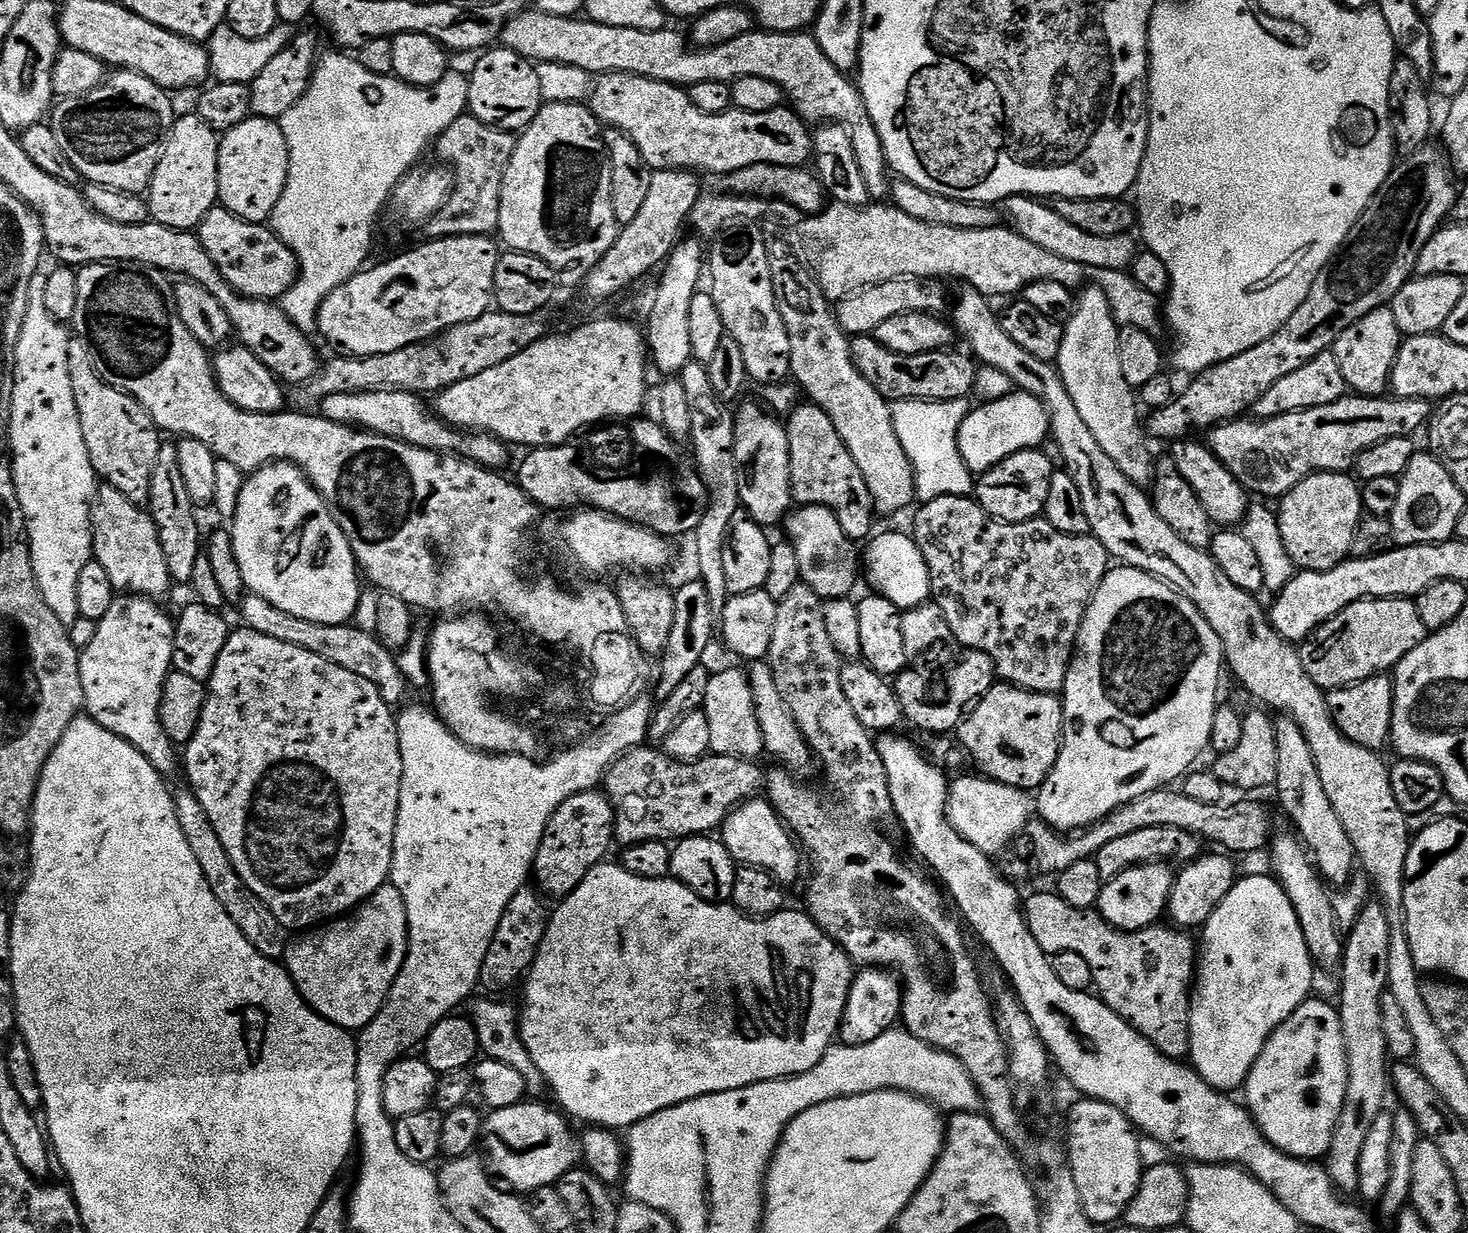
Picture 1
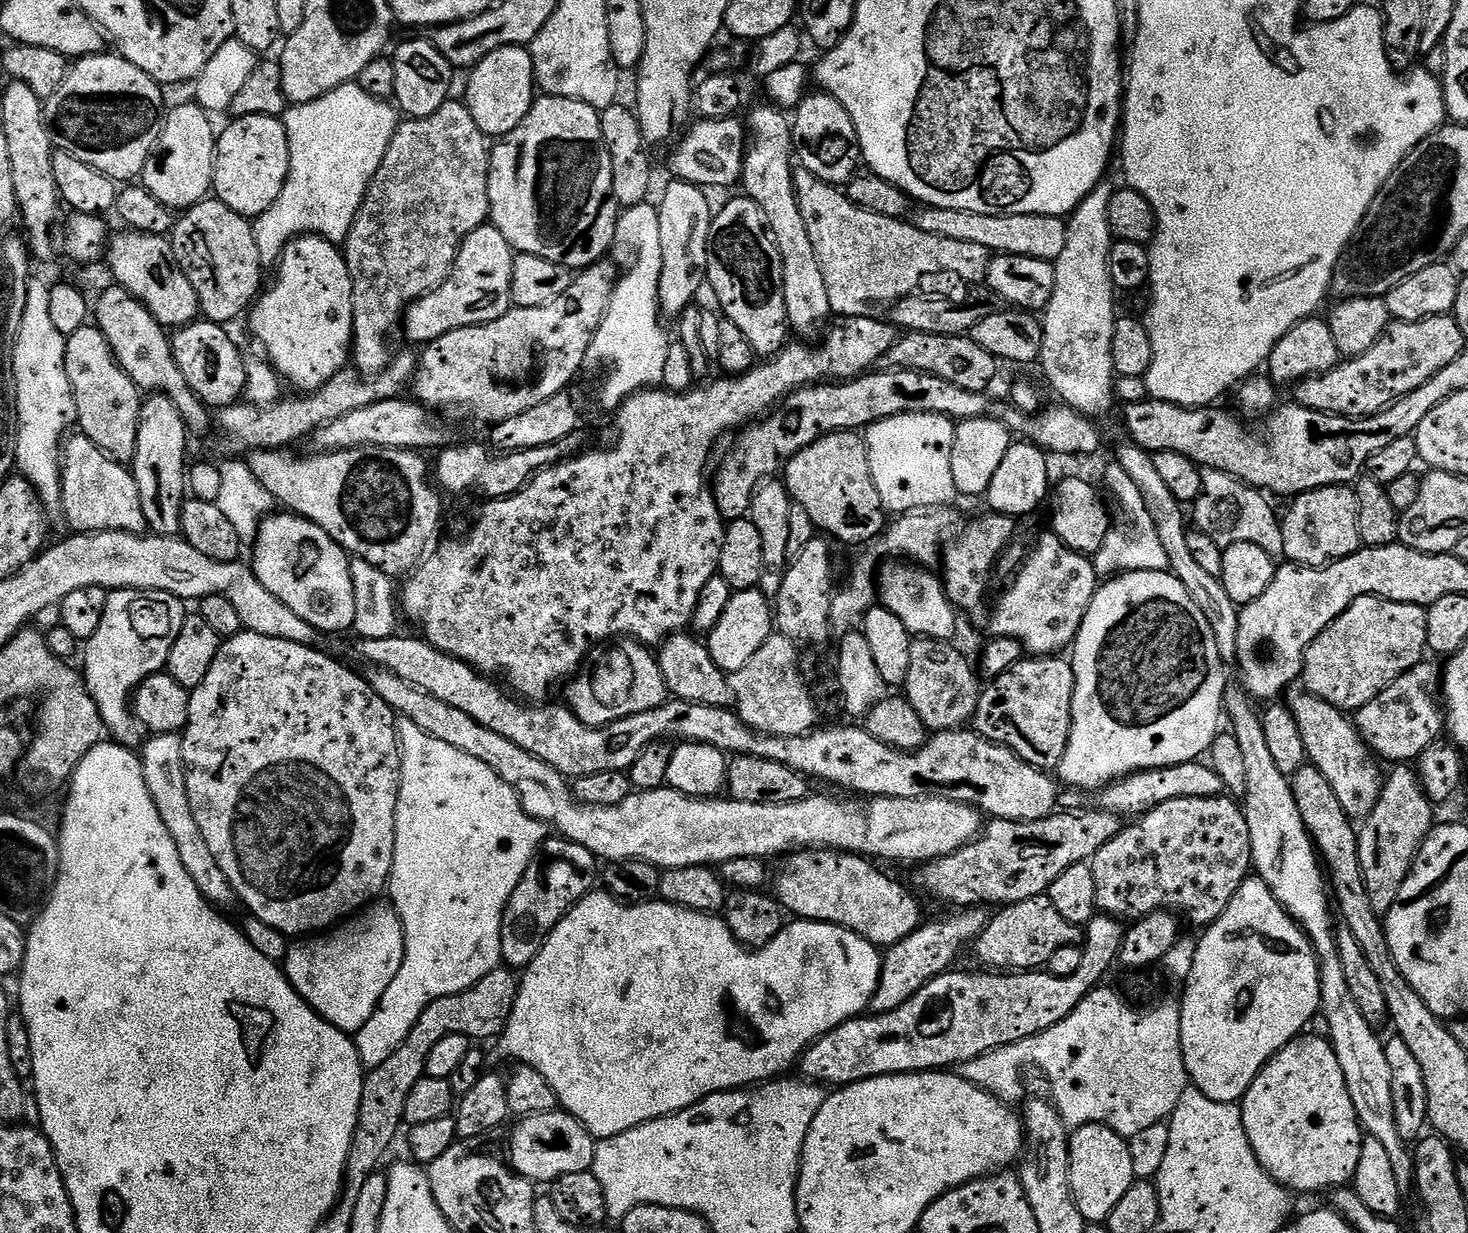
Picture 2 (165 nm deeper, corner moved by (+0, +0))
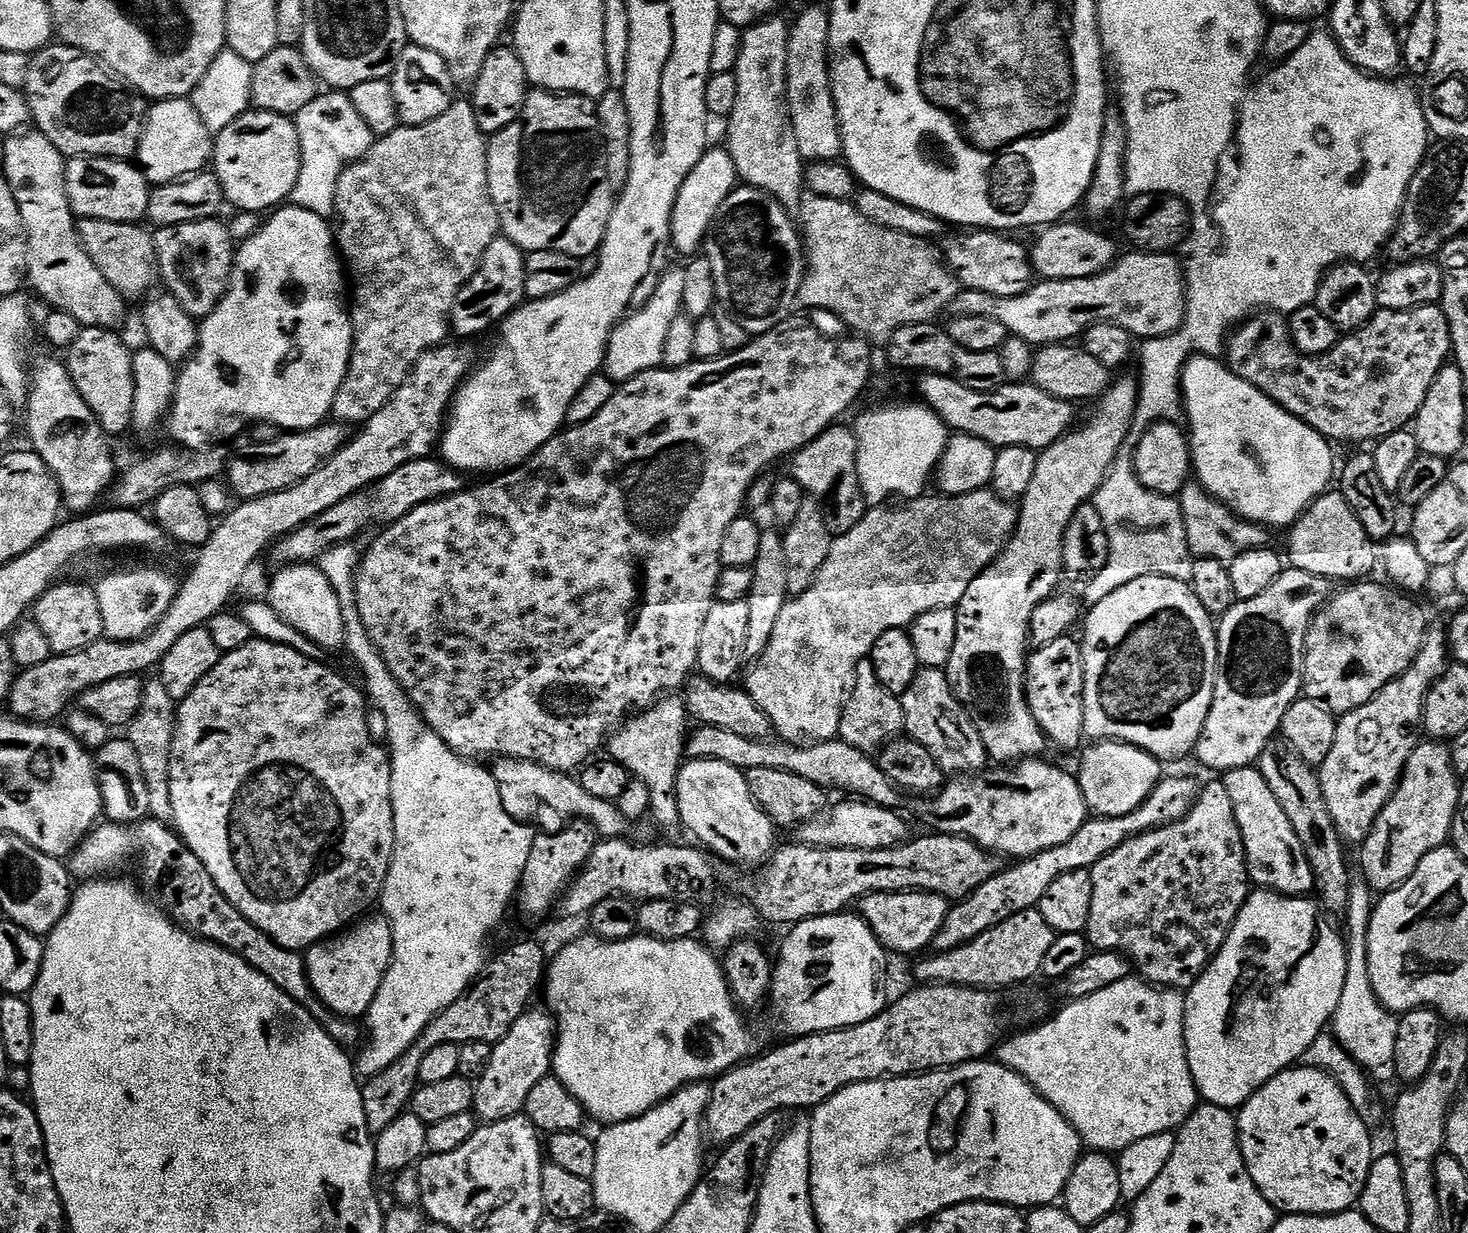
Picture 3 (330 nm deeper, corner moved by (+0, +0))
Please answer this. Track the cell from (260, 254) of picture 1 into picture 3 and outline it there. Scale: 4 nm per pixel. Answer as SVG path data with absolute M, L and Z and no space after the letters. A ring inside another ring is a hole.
M223 219L199 220L186 222L182 226L156 228L154 232L156 253L160 263L160 278L163 287L182 306L182 310L193 318L203 318L210 315L218 306L218 302L228 289L228 279L232 277L232 264L236 260L236 248L232 236L228 232L227 223Z

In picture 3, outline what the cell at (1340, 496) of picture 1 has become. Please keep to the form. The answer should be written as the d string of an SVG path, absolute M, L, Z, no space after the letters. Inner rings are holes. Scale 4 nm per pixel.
M1329 490L1319 496L1292 525L1287 536L1287 563L1298 570L1306 570L1306 574L1325 576L1329 582L1356 582L1371 577L1368 575L1375 570L1376 564L1378 568L1377 541L1362 530L1362 522L1358 522L1350 502L1346 502L1338 490Z

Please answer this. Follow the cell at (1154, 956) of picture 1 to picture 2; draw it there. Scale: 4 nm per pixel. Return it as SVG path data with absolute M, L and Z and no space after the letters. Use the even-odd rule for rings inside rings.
M1047 894L1026 898L1017 904L1005 904L997 912L1000 913L989 919L987 926L974 941L976 956L988 970L1043 969L1054 950L1076 944L1082 936L1077 925L1066 922L1066 918L1058 914L1054 902L1050 902Z

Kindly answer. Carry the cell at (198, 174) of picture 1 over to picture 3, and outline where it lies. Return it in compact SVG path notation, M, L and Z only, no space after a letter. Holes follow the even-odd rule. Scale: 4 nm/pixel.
M191 99L158 100L148 109L135 159L149 185L172 184L205 171L209 167L213 147L214 134L206 122L202 122L202 114L198 114Z

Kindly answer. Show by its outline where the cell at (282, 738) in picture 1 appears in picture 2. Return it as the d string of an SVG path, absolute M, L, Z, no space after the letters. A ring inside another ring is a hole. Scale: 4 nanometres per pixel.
M239 632L236 636L229 636L223 641L218 650L218 658L214 658L210 665L210 671L206 673L206 679L202 686L191 689L190 692L190 718L188 725L182 733L182 758L186 770L186 794L190 794L190 810L194 810L194 819L198 821L198 830L202 830L202 838L206 838L206 846L210 846L210 854L214 854L218 866L222 866L222 874L230 882L230 886L236 891L236 899L242 905L245 904L251 915L256 916L266 926L274 926L281 934L289 938L303 938L309 934L320 934L333 926L339 925L345 918L359 913L377 899L379 892L385 891L388 879L392 876L392 863L394 862L394 842L396 841L396 807L398 806L398 794L400 793L400 740L396 737L397 715L382 698L368 685L363 675L351 672L344 664L339 664L332 656L319 652L319 647L299 644L298 642L286 642L282 638L266 638L266 634Z

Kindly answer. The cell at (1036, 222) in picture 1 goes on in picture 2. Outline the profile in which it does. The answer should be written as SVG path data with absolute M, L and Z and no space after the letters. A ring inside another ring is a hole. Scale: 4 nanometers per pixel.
M949 208L919 209L921 212L914 217L918 230L926 234L938 234L942 238L951 238L957 242L975 242L978 246L986 246L989 254L1003 254L1006 256L1025 256L1055 262L1058 254L1062 254L1062 246L1066 246L1066 224L1059 216L1039 216L1038 214L1010 214L1009 216L995 216L994 214L974 214L970 210L950 210Z

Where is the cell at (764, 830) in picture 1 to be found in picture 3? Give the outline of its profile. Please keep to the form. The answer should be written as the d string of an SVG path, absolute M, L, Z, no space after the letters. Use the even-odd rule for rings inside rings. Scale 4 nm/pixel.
M875 892L858 902L858 914L870 926L874 935L884 945L889 953L895 952L920 952L924 947L935 941L938 930L942 930L942 924L946 922L946 916L950 902L946 897L933 892Z

